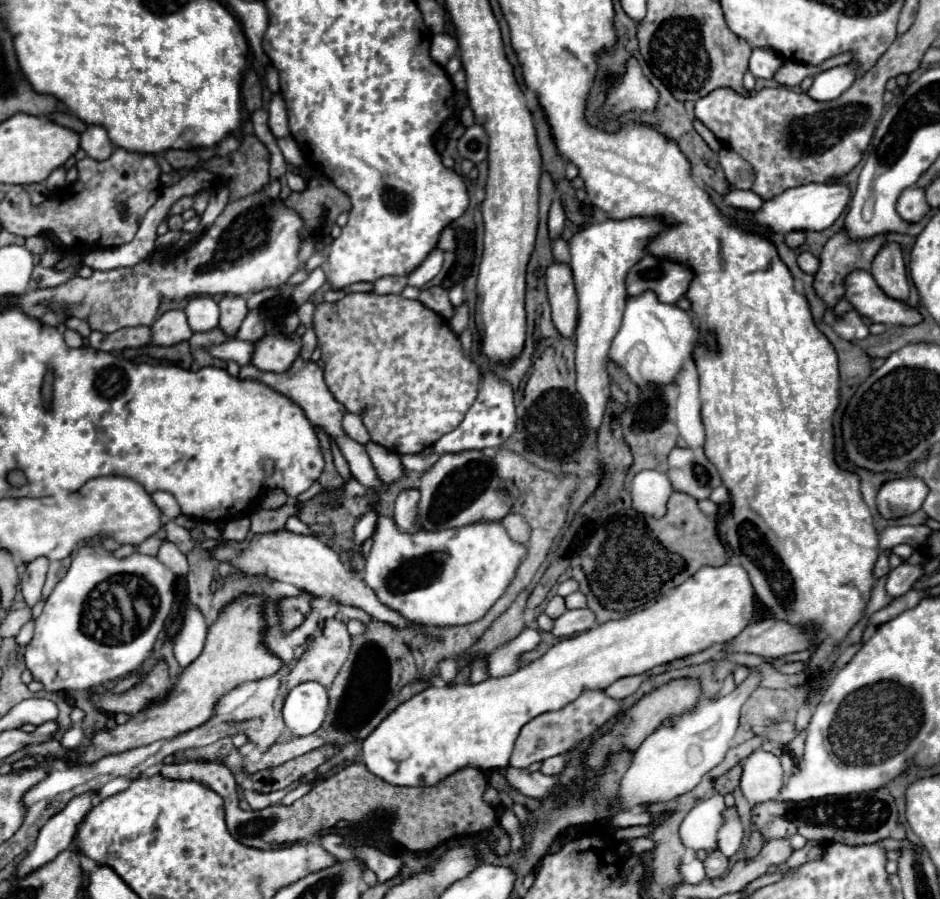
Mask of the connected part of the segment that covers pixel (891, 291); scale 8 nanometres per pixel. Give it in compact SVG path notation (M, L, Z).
M890 243L878 251L874 257L870 273L878 287L890 297L906 303L908 299L908 277L902 259L902 251L896 243Z

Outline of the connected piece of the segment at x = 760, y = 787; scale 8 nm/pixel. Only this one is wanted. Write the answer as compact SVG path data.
M758 749L746 759L740 787L750 805L762 801L774 801L782 789L782 783L784 783L784 771L780 759L774 753Z

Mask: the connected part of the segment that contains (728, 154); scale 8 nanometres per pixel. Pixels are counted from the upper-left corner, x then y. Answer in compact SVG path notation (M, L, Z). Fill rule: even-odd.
M722 147L718 151L718 157L720 157L720 165L726 173L726 179L730 185L734 185L736 189L750 189L752 185L752 167L738 155L734 153L732 149L726 149Z

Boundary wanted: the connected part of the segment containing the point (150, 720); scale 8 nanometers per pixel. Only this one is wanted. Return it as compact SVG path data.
M244 595L238 597L234 603L230 603L220 613L218 621L210 625L202 653L180 673L178 681L172 687L172 693L168 693L164 701L156 701L156 705L148 705L144 713L132 715L124 725L96 731L90 737L88 747L78 749L76 761L80 765L96 763L106 755L150 745L158 739L170 739L184 731L190 731L206 723L214 715L214 705L222 695L226 695L244 681L256 681L274 675L282 667L282 661L274 657L262 643L262 629L266 627L266 623L260 609L262 609L262 597L258 595Z

